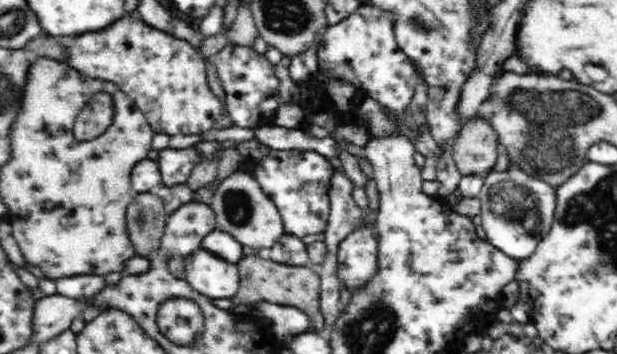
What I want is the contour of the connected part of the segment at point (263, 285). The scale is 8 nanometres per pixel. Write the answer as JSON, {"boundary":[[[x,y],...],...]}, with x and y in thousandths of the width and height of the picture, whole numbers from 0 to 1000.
{"boundary":[[[395,723],[382,751],[387,774],[391,774],[391,814],[387,814],[381,836],[371,845],[379,867],[400,867],[400,859],[421,850],[452,864],[475,864],[498,887],[498,898],[504,907],[504,932],[525,941],[528,915],[524,884],[519,879],[520,797],[512,757],[452,746],[442,740],[442,734],[426,734],[420,723]]]}

